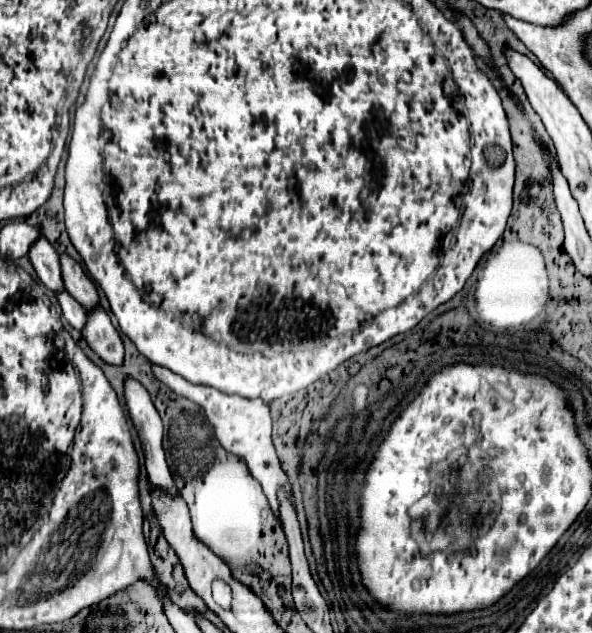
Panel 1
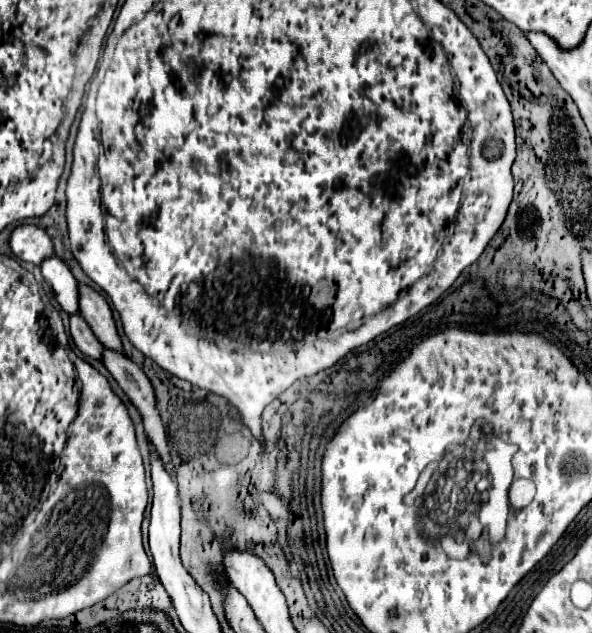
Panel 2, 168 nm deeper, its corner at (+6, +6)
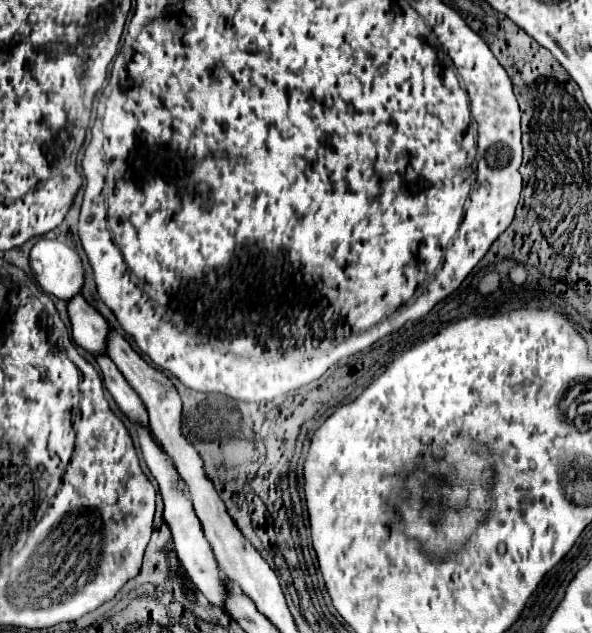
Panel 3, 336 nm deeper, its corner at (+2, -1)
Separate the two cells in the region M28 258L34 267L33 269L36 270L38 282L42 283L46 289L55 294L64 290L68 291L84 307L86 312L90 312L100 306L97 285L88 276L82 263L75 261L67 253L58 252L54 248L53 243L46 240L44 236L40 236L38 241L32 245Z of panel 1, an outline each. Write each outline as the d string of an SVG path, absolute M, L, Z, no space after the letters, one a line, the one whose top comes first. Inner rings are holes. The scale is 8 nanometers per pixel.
M40 236L38 241L32 245L28 258L33 269L36 270L38 282L42 283L46 289L55 294L65 290L60 252L54 248L52 242Z
M64 252L60 253L60 260L65 291L68 291L86 312L97 309L100 306L97 285L88 276L82 263Z

